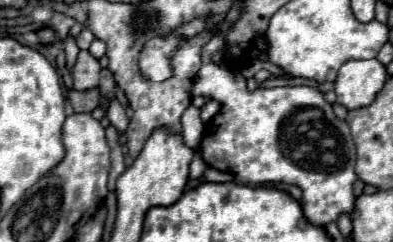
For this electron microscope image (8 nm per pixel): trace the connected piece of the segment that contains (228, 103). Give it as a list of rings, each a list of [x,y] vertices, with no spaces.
[[[209,43],[203,47],[203,67],[195,79],[195,85],[191,89],[193,95],[205,95],[205,97],[211,97],[215,99],[221,109],[219,113],[205,125],[205,131],[203,131],[203,139],[201,139],[201,147],[199,147],[199,153],[203,157],[203,161],[213,167],[213,169],[219,169],[219,171],[225,171],[225,173],[231,173],[239,183],[245,183],[245,185],[257,185],[257,183],[289,183],[289,185],[297,185],[303,189],[303,199],[301,199],[301,205],[303,205],[303,211],[305,211],[305,217],[315,223],[315,225],[327,225],[331,221],[337,221],[337,217],[341,213],[351,213],[353,207],[355,207],[355,195],[353,195],[353,183],[357,179],[355,175],[355,145],[353,145],[353,139],[351,139],[351,133],[349,133],[349,125],[341,119],[335,117],[333,113],[333,107],[331,103],[325,101],[325,95],[315,89],[315,87],[307,87],[307,85],[287,85],[287,87],[271,87],[271,89],[255,89],[255,91],[249,91],[247,89],[247,81],[241,73],[237,71],[231,71],[231,69],[221,69],[219,65],[211,63],[211,53],[215,53],[215,49],[211,51],[209,49]]]

